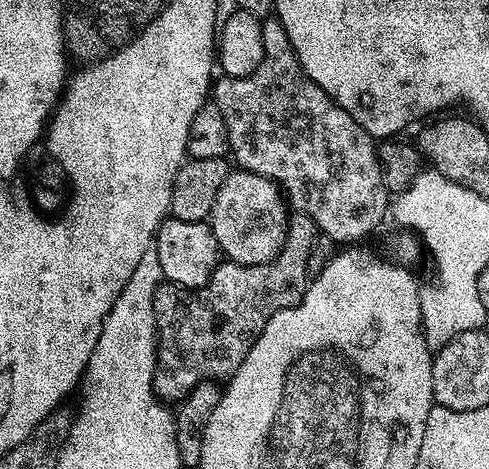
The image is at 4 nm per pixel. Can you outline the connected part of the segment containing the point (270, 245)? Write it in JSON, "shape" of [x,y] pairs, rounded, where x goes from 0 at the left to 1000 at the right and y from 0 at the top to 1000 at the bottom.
{"shape":[[[487,358],[450,392],[425,480],[442,503],[448,535],[468,557],[495,567],[530,567],[558,559],[577,535],[587,471],[589,433],[569,394],[540,375]]]}

